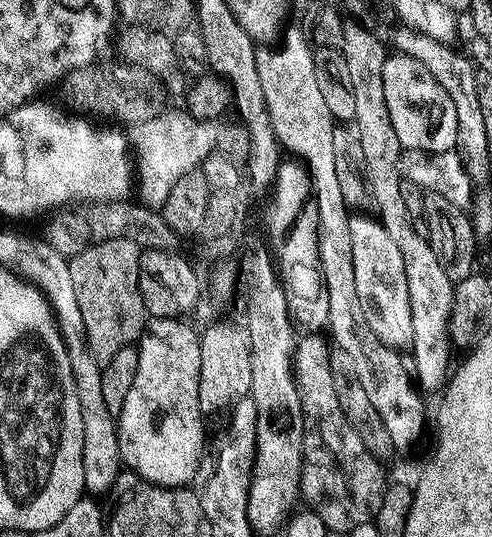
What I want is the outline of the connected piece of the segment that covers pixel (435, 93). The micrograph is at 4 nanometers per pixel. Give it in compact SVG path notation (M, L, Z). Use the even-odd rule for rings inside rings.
M394 54L386 58L381 77L390 121L400 146L425 151L428 155L454 150L457 115L453 101L424 64L415 58Z

